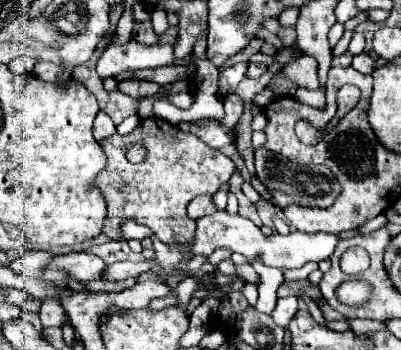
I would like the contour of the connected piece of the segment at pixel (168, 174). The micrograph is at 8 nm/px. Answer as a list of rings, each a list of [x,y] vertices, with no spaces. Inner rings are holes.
[[[165,119],[139,121],[133,133],[113,135],[101,141],[107,155],[107,167],[97,177],[97,185],[107,201],[107,219],[103,233],[109,239],[121,239],[119,225],[125,219],[147,225],[167,247],[189,249],[195,239],[195,221],[185,215],[187,203],[198,195],[213,196],[221,185],[229,181],[235,171],[235,163],[221,151],[209,147],[199,137],[181,131],[177,125]],[[141,143],[147,151],[141,163],[127,159],[127,147]]]

